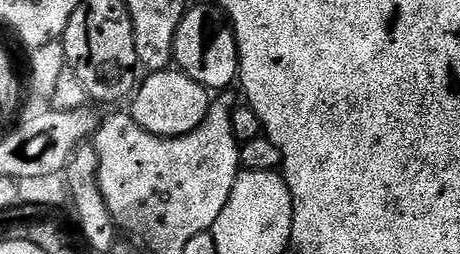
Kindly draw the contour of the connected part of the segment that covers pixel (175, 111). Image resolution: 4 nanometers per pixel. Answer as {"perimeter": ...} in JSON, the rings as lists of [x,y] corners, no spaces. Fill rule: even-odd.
{"perimeter":[[[177,70],[151,72],[145,78],[147,80],[137,85],[132,96],[134,121],[144,131],[151,132],[154,136],[169,138],[187,136],[189,132],[200,127],[210,112],[212,103],[211,93],[205,86]]]}

